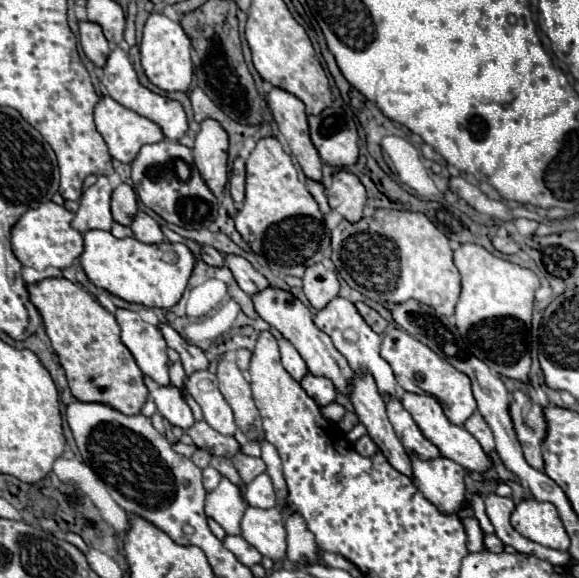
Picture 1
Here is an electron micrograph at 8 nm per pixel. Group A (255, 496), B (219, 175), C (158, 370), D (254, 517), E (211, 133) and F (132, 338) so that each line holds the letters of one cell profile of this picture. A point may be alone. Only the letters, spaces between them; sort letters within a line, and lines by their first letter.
A
B E
C F
D

